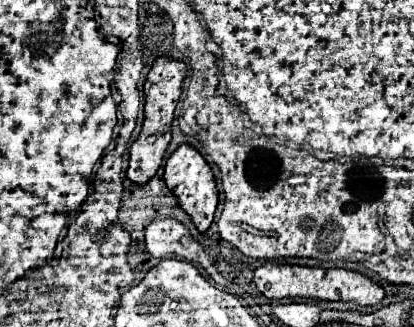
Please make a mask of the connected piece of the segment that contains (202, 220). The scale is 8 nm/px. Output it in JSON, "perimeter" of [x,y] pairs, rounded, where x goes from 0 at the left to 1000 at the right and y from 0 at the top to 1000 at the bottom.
{"perimeter":[[[437,440],[408,477],[408,489],[399,502],[394,544],[399,544],[403,575],[428,599],[437,636],[466,667],[476,703],[495,709],[505,697],[505,685],[514,679],[514,654],[519,654],[519,636],[524,636],[524,599],[529,599],[510,508],[490,489],[490,477],[461,440]]]}

